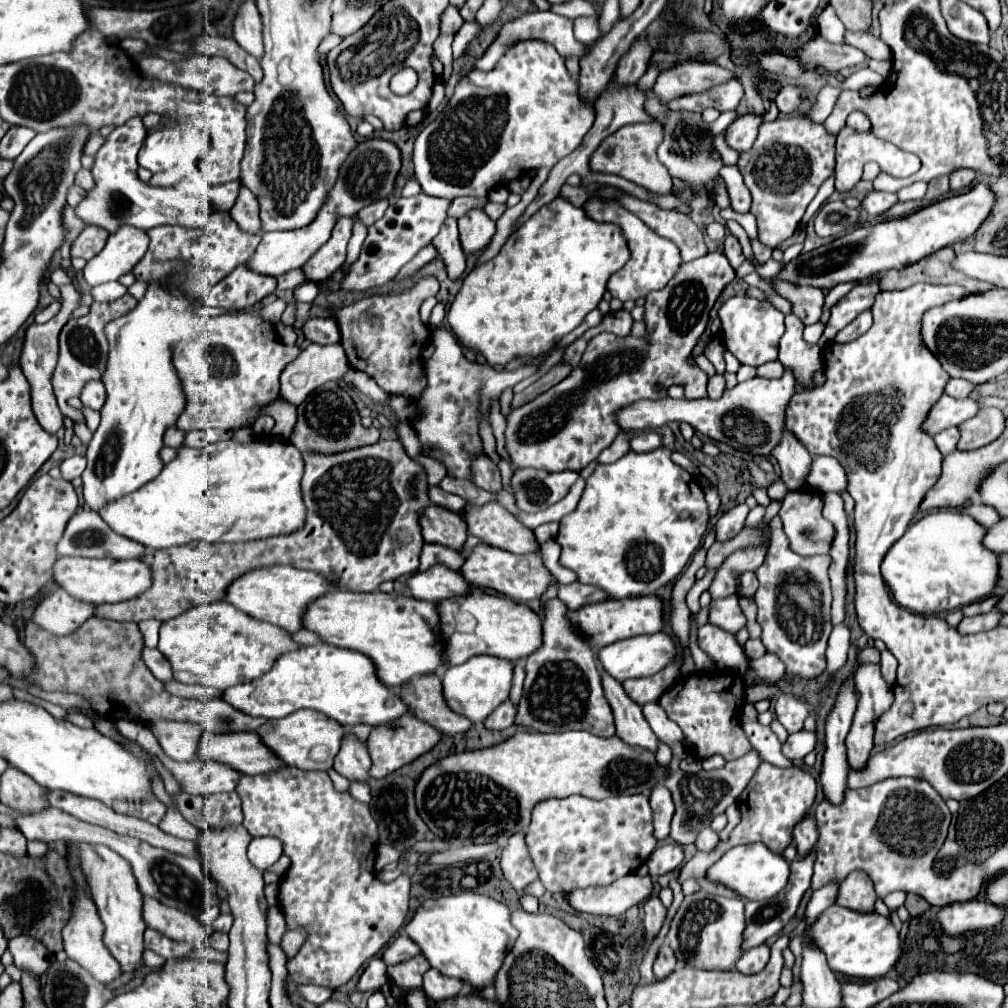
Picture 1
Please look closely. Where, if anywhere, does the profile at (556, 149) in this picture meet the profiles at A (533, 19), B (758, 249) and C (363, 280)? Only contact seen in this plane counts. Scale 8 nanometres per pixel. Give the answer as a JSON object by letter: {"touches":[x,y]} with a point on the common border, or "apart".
{"A":{"touches":[519,42]},"B":"apart","C":{"touches":[435,196]}}

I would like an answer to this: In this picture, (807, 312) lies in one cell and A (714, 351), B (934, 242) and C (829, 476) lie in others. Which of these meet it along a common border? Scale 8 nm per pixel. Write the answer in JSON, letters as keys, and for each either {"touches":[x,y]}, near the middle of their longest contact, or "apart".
{"A":"apart","B":{"touches":[797,284]},"C":"apart"}

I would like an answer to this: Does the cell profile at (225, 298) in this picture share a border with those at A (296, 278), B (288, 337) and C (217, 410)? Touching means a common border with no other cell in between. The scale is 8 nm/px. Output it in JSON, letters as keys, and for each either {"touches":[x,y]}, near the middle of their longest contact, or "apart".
{"A":{"touches":[275,285]},"B":"apart","C":{"touches":[247,306]}}

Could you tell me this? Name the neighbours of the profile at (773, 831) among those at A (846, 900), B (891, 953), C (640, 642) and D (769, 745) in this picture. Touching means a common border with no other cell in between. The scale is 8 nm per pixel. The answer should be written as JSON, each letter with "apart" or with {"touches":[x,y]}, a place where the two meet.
{"A":"apart","B":"apart","C":"apart","D":{"touches":[778,766]}}

